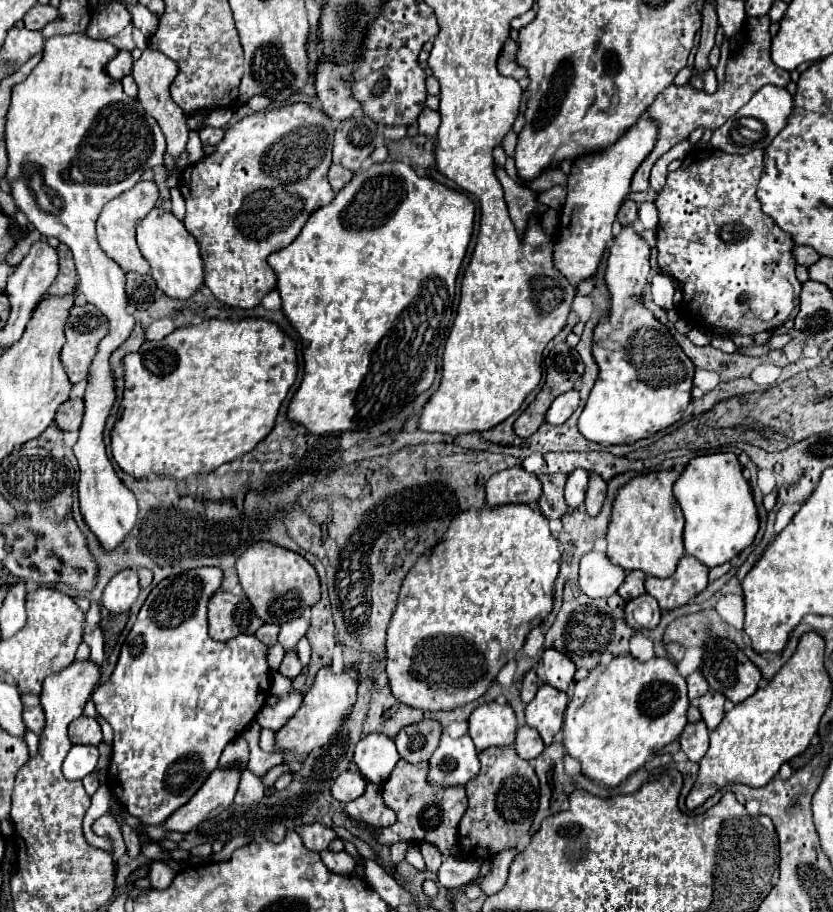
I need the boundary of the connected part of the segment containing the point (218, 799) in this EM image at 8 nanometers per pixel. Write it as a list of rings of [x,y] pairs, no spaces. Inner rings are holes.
[[[240,764],[212,770],[202,788],[192,796],[192,802],[186,802],[164,826],[176,832],[190,832],[200,822],[218,816],[232,804],[242,772],[244,768]]]

